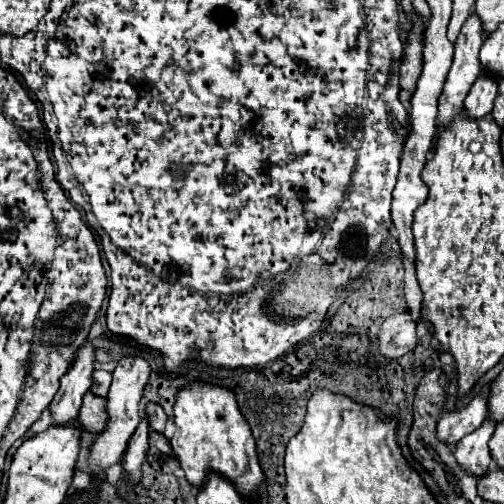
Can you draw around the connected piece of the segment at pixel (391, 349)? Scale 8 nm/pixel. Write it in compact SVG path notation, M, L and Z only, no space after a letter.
M396 313L382 323L378 351L386 359L400 359L416 347L416 323L408 313Z

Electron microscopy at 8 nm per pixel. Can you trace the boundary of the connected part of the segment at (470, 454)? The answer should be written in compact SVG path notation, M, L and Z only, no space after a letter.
M484 421L482 427L478 427L478 431L466 435L466 439L462 439L456 445L454 457L456 457L456 463L462 467L462 471L476 477L482 477L490 471L492 459L488 451L488 441L494 429L496 425L492 421Z

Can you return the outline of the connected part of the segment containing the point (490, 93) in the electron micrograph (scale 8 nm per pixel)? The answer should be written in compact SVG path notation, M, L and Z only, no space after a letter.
M480 75L476 79L476 83L472 85L468 97L464 99L464 111L466 117L470 119L480 119L484 115L488 115L494 107L494 97L498 93L498 85L494 81L494 77L488 75Z

